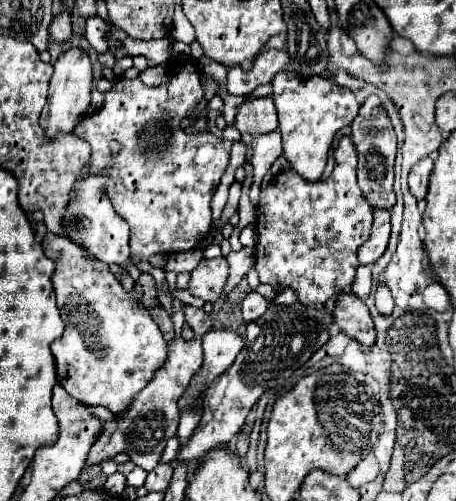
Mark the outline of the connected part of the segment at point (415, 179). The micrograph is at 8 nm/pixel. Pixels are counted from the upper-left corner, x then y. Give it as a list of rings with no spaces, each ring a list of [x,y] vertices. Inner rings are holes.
[[[427,156],[427,158],[421,158],[413,166],[413,170],[409,172],[409,190],[417,200],[425,198],[425,194],[427,194],[427,184],[429,184],[431,170],[433,170],[433,160]]]

